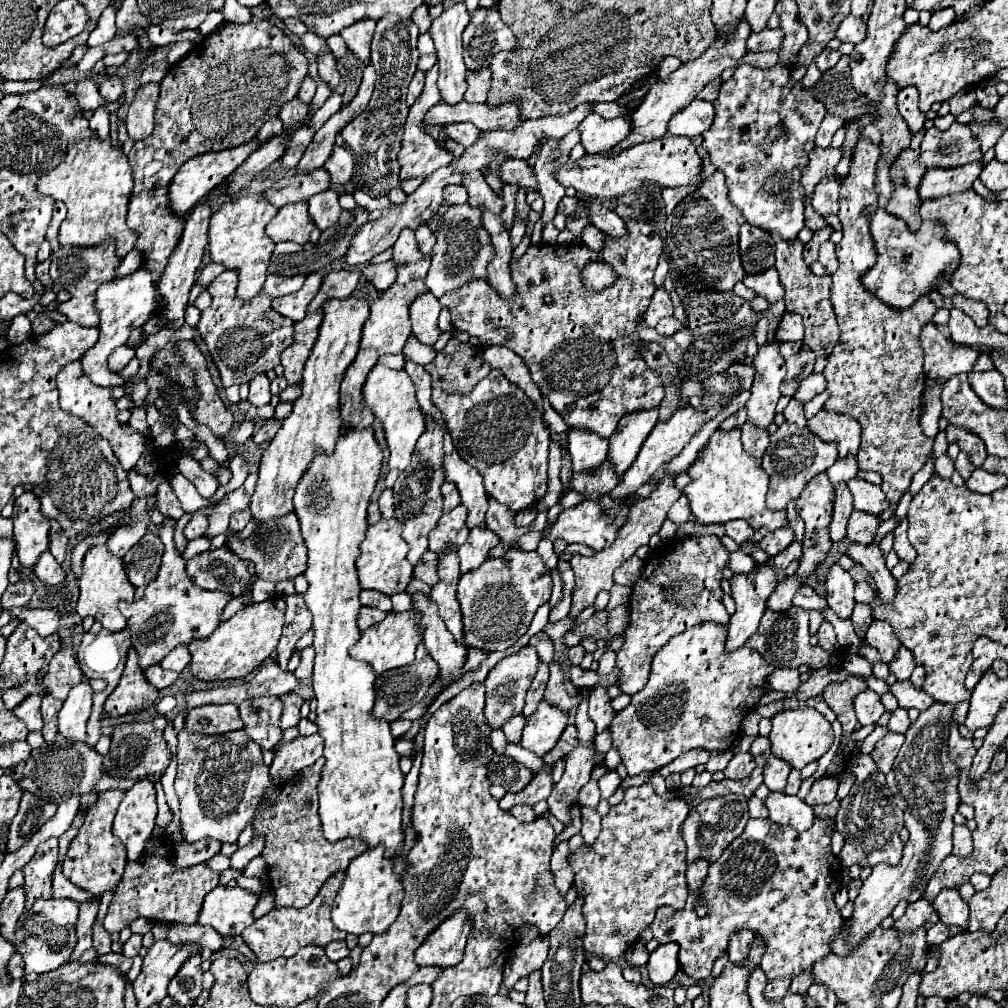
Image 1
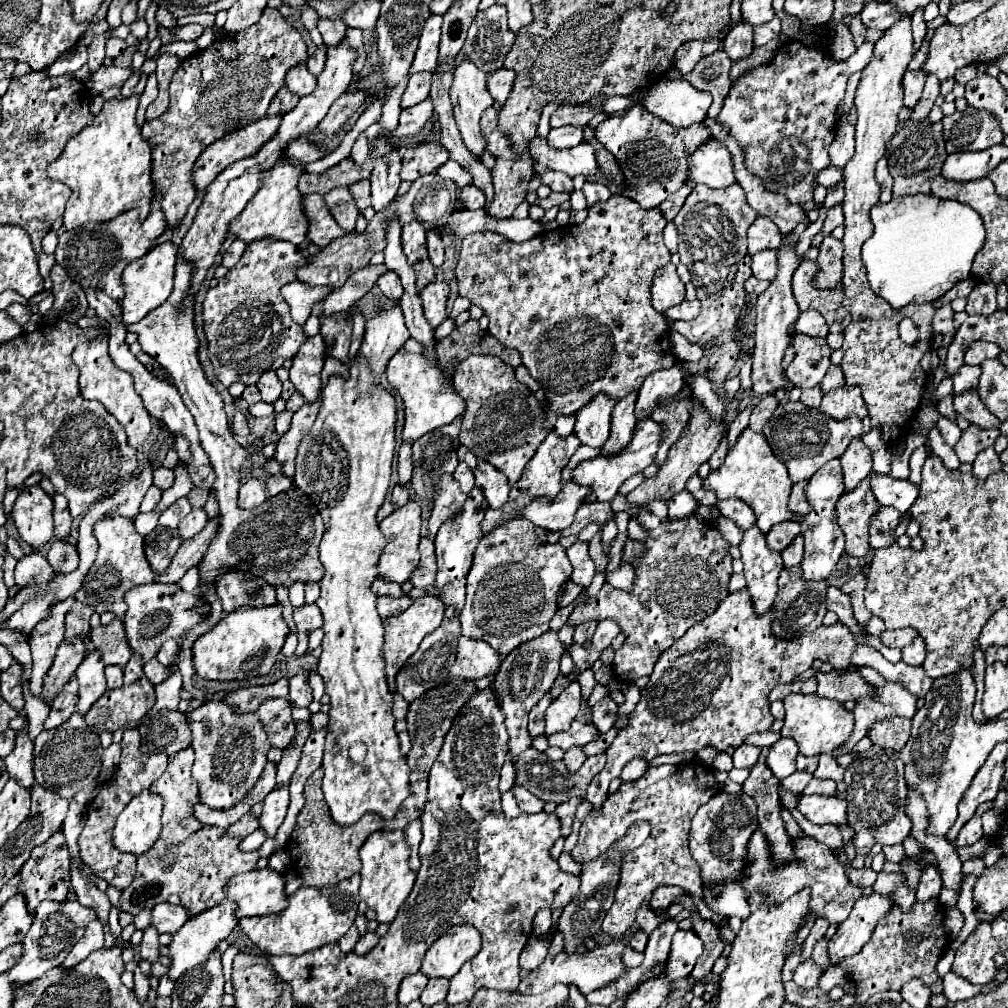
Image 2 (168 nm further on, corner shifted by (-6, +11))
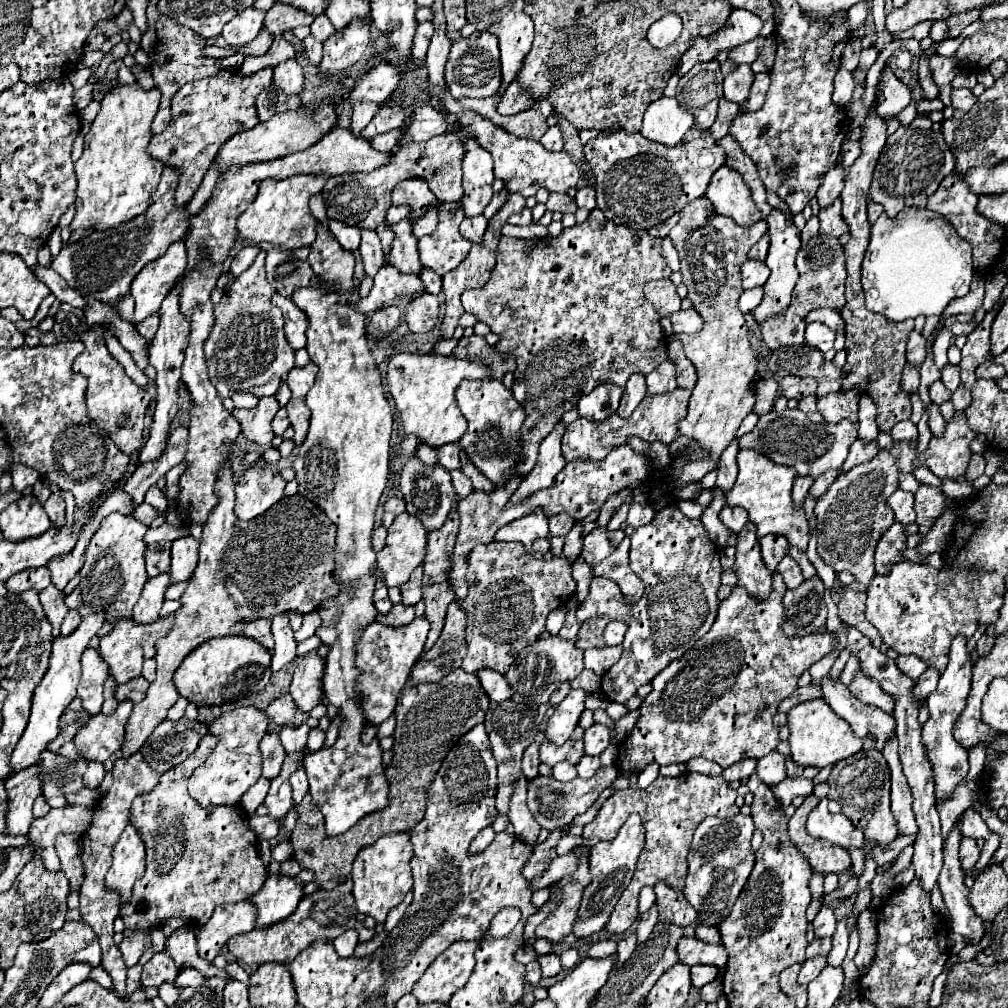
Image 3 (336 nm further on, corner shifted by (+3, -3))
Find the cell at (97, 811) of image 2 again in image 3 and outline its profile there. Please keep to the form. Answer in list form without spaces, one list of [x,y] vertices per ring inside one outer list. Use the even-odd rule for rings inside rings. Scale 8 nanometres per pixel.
[[[140,752],[134,754],[128,760],[118,758],[114,762],[114,772],[112,774],[114,774],[114,784],[108,790],[108,794],[98,802],[98,806],[94,810],[92,826],[86,830],[86,834],[82,838],[84,882],[82,882],[82,888],[80,888],[80,914],[82,914],[82,920],[98,936],[98,942],[102,946],[102,968],[112,978],[112,990],[114,990],[114,994],[118,994],[120,998],[128,998],[128,992],[126,992],[126,966],[124,966],[124,960],[120,958],[118,946],[112,940],[112,934],[114,934],[112,924],[118,918],[118,898],[116,898],[116,894],[104,890],[104,876],[106,876],[108,868],[112,866],[112,850],[114,850],[114,844],[118,842],[120,834],[128,826],[132,800],[136,796],[140,796],[142,792],[152,790],[152,786],[156,786],[158,778],[160,778],[160,774],[154,768],[148,766],[148,762],[144,760],[144,756]]]

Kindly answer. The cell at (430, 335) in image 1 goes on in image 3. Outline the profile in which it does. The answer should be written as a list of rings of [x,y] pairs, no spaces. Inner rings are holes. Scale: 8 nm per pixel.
[[[434,294],[416,296],[406,308],[406,324],[412,332],[430,332],[438,322],[440,302]]]

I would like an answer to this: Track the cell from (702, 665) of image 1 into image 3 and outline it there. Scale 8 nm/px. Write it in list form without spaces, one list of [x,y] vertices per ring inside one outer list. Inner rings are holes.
[[[778,572],[772,574],[772,592],[770,592],[770,596],[768,596],[766,600],[756,600],[754,596],[748,596],[742,586],[734,586],[734,588],[732,588],[730,596],[720,602],[718,618],[716,618],[716,622],[712,624],[710,632],[704,634],[704,636],[700,638],[700,642],[696,642],[696,646],[694,646],[692,650],[688,650],[688,654],[684,654],[684,656],[678,658],[676,662],[672,662],[672,666],[666,666],[666,668],[652,680],[652,692],[642,700],[640,716],[638,716],[638,720],[636,720],[636,724],[634,724],[634,730],[626,736],[626,740],[624,740],[624,742],[620,744],[620,748],[618,748],[616,766],[618,766],[618,770],[620,770],[622,774],[642,772],[642,770],[644,770],[648,764],[652,764],[652,762],[656,762],[656,764],[660,764],[660,766],[664,766],[664,764],[684,764],[684,762],[688,762],[690,758],[696,758],[696,756],[702,756],[702,758],[706,758],[706,760],[712,760],[712,762],[720,764],[722,768],[728,768],[728,766],[736,764],[738,760],[744,760],[744,758],[762,758],[762,756],[770,754],[772,750],[776,750],[776,746],[778,746],[778,742],[780,742],[780,736],[778,736],[778,734],[780,734],[780,728],[774,726],[772,718],[774,718],[774,714],[778,712],[778,704],[798,688],[796,682],[798,682],[798,678],[802,676],[802,672],[808,670],[808,668],[810,668],[812,664],[816,664],[818,660],[822,660],[824,656],[832,654],[832,652],[836,650],[834,646],[836,646],[836,642],[838,642],[836,634],[830,634],[830,632],[826,632],[826,634],[808,634],[808,636],[786,636],[784,630],[782,630],[782,624],[784,624],[784,618],[786,618],[784,606],[782,606],[784,594],[786,594],[786,584],[784,584],[784,580],[782,580],[782,576],[780,576]]]

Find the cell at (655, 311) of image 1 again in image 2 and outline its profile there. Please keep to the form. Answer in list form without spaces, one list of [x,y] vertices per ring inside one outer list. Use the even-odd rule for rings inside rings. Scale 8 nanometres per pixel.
[[[667,264],[663,266],[651,284],[651,294],[653,294],[653,308],[659,314],[665,314],[667,308],[681,304],[685,300],[685,284],[679,280],[675,266]]]

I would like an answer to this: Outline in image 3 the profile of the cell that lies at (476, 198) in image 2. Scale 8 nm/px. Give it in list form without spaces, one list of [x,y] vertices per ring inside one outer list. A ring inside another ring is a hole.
[[[480,216],[480,218],[464,218],[464,222],[460,224],[460,232],[472,244],[482,244],[486,226],[488,226],[488,220],[484,216]]]

